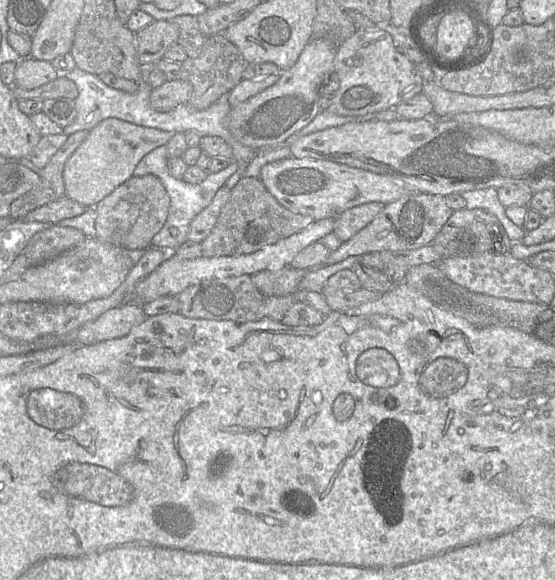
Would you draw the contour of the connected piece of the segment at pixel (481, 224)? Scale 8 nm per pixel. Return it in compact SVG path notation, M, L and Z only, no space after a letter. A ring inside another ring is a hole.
M467 208L454 211L432 243L445 249L445 257L477 256L485 252L505 254L511 252L512 247L512 242L496 216L483 209Z

